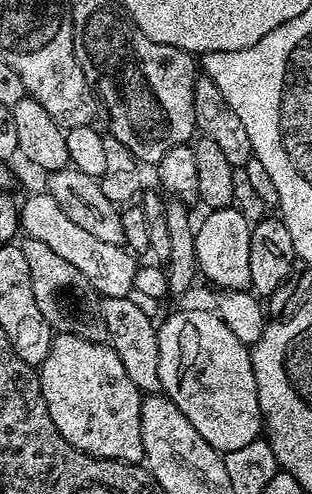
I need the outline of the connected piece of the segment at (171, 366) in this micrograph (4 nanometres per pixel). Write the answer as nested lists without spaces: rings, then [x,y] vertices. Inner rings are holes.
[[[194,308],[191,312],[174,312],[156,328],[158,336],[158,369],[161,391],[196,426],[196,434],[223,454],[246,446],[263,435],[262,411],[256,390],[256,374],[252,370],[250,348],[229,329],[217,311],[205,312]]]

